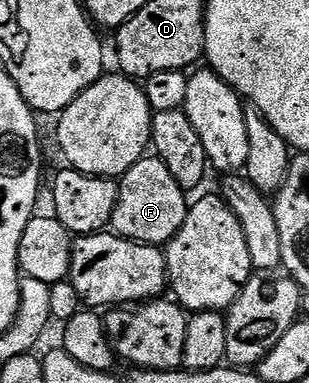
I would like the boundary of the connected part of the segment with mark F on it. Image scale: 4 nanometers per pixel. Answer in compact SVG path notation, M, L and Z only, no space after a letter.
M156 156L140 158L126 174L121 175L117 187L117 203L111 223L112 233L132 242L161 246L170 242L183 228L190 203L185 202L186 191L171 176L167 164Z

